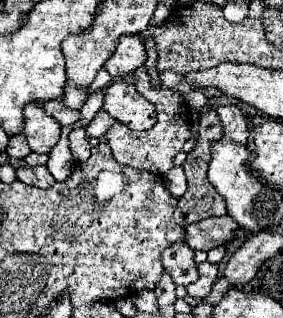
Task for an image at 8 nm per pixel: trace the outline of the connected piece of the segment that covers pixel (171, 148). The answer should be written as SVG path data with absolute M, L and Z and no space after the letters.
M147 65L139 67L135 73L131 73L135 79L135 87L137 91L155 105L155 113L157 113L157 123L147 129L147 131L131 131L125 125L111 125L109 131L105 133L107 143L113 151L113 157L123 163L123 165L131 165L135 169L143 169L143 171L151 171L151 173L159 173L165 175L171 167L173 167L173 157L181 151L183 143L189 139L191 135L191 109L187 105L187 97L181 95L179 91L171 91L165 89L161 81L157 81L157 85L153 85L151 75L147 71Z

